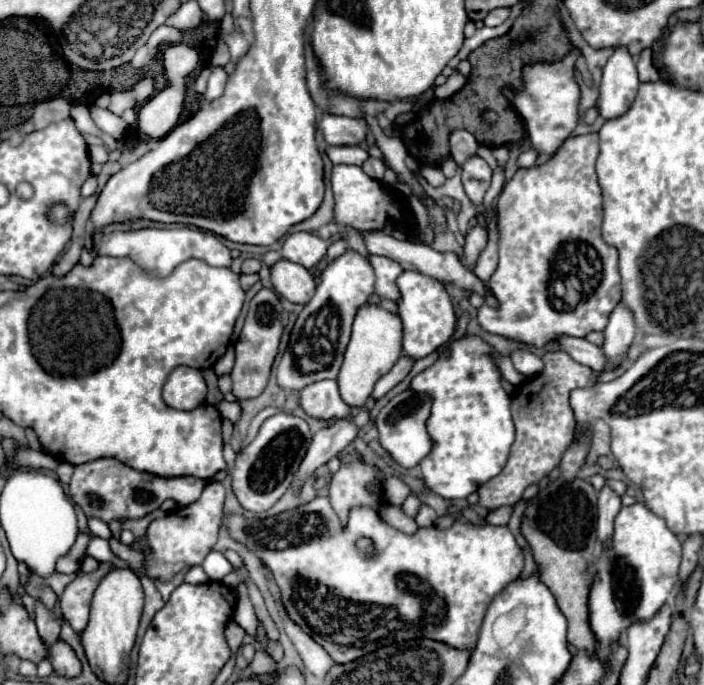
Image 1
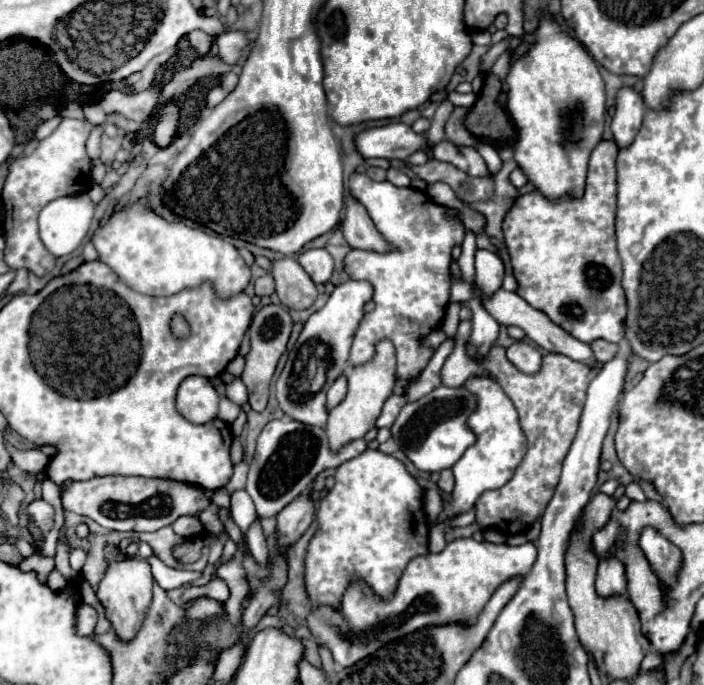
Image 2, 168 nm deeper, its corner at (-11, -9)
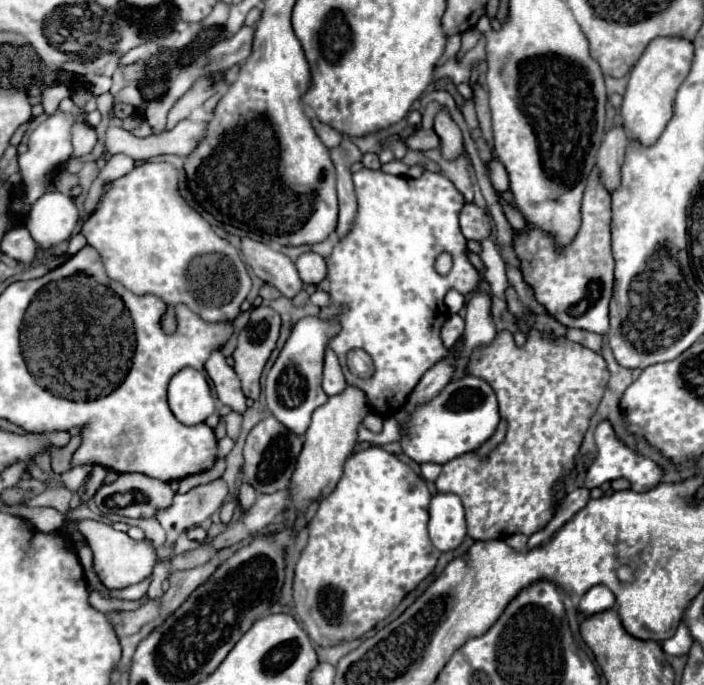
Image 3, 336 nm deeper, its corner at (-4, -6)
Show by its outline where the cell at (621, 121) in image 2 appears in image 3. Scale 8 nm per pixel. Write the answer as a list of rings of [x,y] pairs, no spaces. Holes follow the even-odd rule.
[[[613,126],[599,148],[597,154],[597,170],[599,170],[599,182],[601,186],[611,194],[619,188],[621,182],[621,166],[625,158],[625,148],[627,148],[627,134],[621,126]]]

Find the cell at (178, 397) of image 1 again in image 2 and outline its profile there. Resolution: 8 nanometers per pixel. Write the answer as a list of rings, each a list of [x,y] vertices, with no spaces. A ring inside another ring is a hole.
[[[186,377],[178,387],[176,407],[190,423],[208,423],[218,415],[218,393],[206,377]]]

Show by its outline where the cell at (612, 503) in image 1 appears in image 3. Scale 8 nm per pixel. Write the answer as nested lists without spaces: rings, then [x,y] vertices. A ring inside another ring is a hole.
[[[605,586],[589,588],[579,600],[581,616],[593,616],[611,608],[615,608],[615,598],[613,598],[613,592]]]

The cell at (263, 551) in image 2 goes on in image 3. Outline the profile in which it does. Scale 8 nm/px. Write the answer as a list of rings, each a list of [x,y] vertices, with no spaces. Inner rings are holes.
[[[243,482],[241,492],[239,492],[239,502],[241,502],[243,510],[249,510],[255,500],[257,500],[257,492],[253,490],[253,486],[249,482]]]

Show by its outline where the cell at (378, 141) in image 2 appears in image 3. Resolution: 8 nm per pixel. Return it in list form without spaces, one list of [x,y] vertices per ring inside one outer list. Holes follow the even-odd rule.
[[[417,130],[413,136],[407,138],[407,146],[413,150],[431,150],[439,146],[439,136],[435,130]]]

